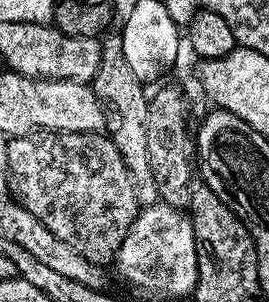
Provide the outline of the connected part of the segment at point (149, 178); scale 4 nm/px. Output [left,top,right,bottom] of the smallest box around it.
[93,33,160,208]

